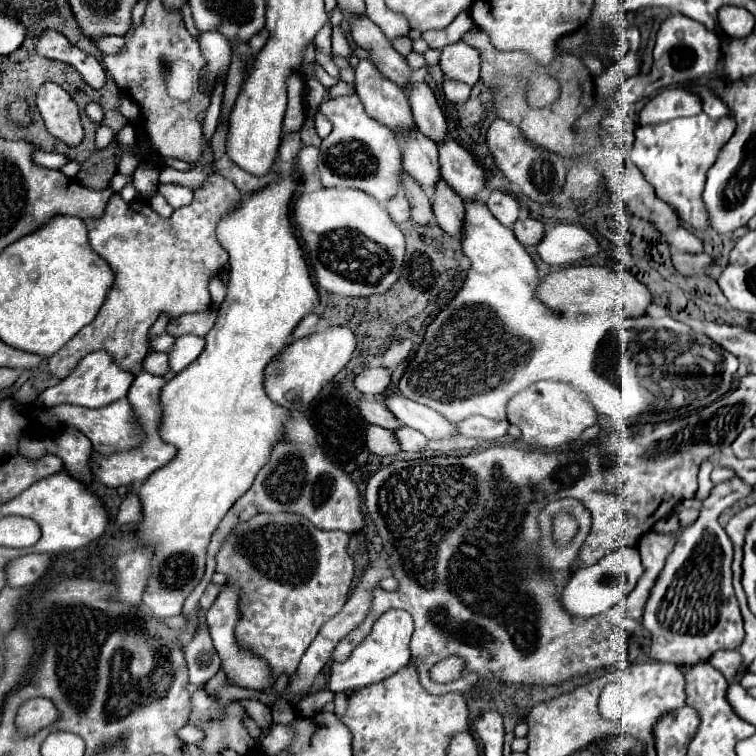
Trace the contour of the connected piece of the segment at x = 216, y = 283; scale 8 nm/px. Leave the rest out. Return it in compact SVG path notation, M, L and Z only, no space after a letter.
M216 275L210 279L210 295L211 302L215 306L220 306L226 297L226 289L224 289L221 279L218 279Z

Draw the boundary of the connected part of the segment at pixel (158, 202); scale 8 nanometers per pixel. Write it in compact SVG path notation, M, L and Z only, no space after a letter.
M156 193L152 199L150 199L150 207L162 217L162 219L168 219L170 215L172 215L172 207L166 203L166 199L160 195L160 193Z

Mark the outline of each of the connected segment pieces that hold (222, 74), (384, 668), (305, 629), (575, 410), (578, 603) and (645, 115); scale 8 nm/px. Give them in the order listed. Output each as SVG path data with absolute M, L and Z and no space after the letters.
M216 31L200 33L200 49L206 59L202 83L204 83L206 93L212 95L214 87L220 81L224 81L228 75L228 67L232 61L232 49L230 49L230 43Z
M386 611L372 627L370 635L360 643L352 655L344 663L334 663L332 673L330 673L330 691L356 691L362 687L368 687L372 683L384 681L402 667L408 665L410 661L410 637L414 631L414 621L406 611Z
M260 513L260 515L256 515L256 519L250 519L248 523L238 523L230 531L228 539L222 543L220 551L216 553L216 571L226 573L230 581L238 583L242 587L242 591L248 593L248 599L242 599L242 617L240 617L240 623L236 627L236 637L238 637L242 647L254 651L256 655L264 657L270 663L270 667L274 669L274 677L278 677L280 673L292 675L292 671L296 671L296 667L300 663L300 657L304 655L304 651L308 649L312 639L318 635L320 627L328 619L332 619L332 615L338 615L340 607L344 607L344 603L348 599L348 591L350 591L350 581L354 575L354 561L348 555L348 543L350 543L348 533L344 533L344 531L322 531L322 529L314 527L312 523L308 523L308 519L304 519L302 515L296 515L296 513Z
M540 381L518 393L508 403L508 421L520 427L522 441L526 445L558 447L562 443L578 439L584 429L598 421L598 413L588 401L588 397L570 383Z
M620 547L606 557L602 557L596 565L578 569L572 579L566 583L562 593L562 607L572 617L594 617L600 613L606 613L612 605L622 601L636 585L638 577L644 573L644 567L640 563L638 549L634 547Z
M668 87L662 89L656 97L652 97L644 109L640 111L638 125L656 125L666 123L678 117L692 117L702 111L702 103L694 93L688 93L684 87Z

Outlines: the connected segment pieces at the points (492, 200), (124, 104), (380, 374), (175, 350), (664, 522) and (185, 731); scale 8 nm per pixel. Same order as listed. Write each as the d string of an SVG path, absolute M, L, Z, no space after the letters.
M492 191L486 199L486 205L490 213L506 227L512 227L514 221L518 219L518 203L512 195L502 193L502 191Z
M127 95L120 98L118 109L129 121L135 121L140 116L140 108L130 97L127 98Z
M366 367L354 377L356 389L368 397L384 393L388 383L390 383L390 371L384 367Z
M182 335L174 341L168 353L170 369L179 373L194 361L204 349L204 339L198 335Z
M672 513L672 515L666 517L666 519L660 519L660 521L654 525L654 529L656 529L658 533L672 533L672 531L676 531L676 529L678 529L678 517L676 517L676 513Z
M184 725L184 727L178 731L178 737L180 737L184 743L198 743L198 741L202 739L202 735L198 735L196 729L190 727L190 725Z

